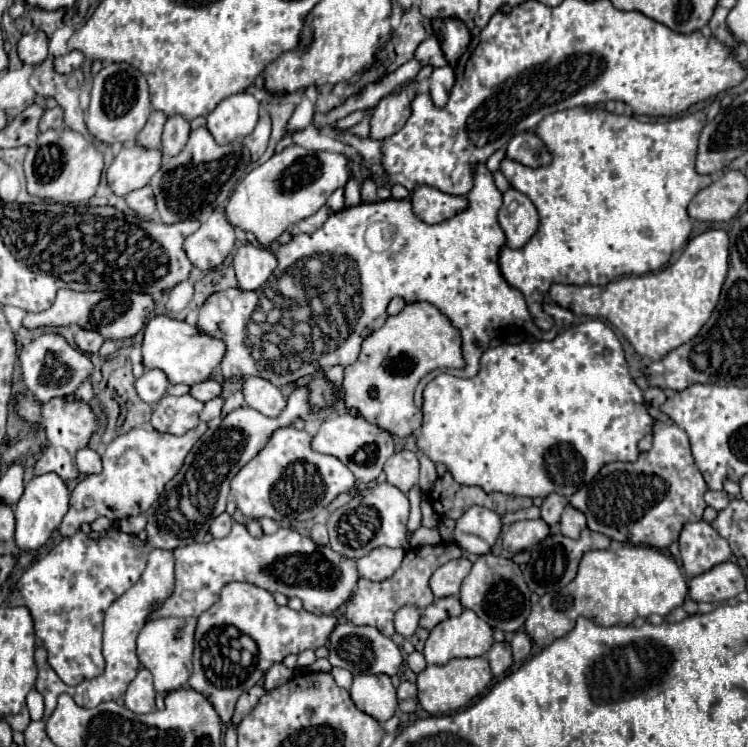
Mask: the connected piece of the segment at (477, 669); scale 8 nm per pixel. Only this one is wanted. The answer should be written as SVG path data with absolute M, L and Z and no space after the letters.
M484 657L474 659L452 659L446 665L428 665L418 675L418 705L430 715L446 715L466 707L474 697L478 697L488 683L492 681L492 673L488 661Z

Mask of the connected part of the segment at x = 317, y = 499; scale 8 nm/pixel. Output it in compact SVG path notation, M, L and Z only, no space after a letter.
M294 427L272 433L268 445L250 459L232 479L232 499L238 511L250 519L270 517L274 521L308 521L326 509L340 493L348 493L356 479L336 457L310 449L312 435Z

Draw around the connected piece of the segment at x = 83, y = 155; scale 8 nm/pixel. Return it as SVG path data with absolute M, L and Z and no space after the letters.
M50 129L46 133L40 133L38 141L28 149L28 155L24 159L28 193L54 203L80 203L90 199L96 193L102 169L102 153L72 129Z

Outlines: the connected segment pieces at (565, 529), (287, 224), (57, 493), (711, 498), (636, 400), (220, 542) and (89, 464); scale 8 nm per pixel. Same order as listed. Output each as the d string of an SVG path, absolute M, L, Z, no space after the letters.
M566 507L564 513L562 513L562 519L560 519L560 529L562 529L562 535L570 537L570 539L578 539L580 537L580 531L586 527L586 517L574 509L574 507Z
M290 145L282 153L276 153L266 163L254 167L234 189L232 197L226 203L226 219L232 227L238 227L242 231L254 233L256 241L262 247L268 247L274 239L278 239L284 231L288 231L294 223L314 215L326 199L336 191L338 187L344 187L348 181L348 169L346 169L346 157L342 153L326 153L326 151L308 151L300 145Z
M46 473L46 475L34 477L26 485L20 501L14 507L14 517L16 517L16 537L14 539L20 549L34 551L50 539L52 531L62 523L62 517L68 511L68 495L70 493L68 493L66 483L56 473Z
M708 491L708 493L704 495L704 501L706 501L712 509L722 511L722 509L730 503L730 497L726 495L726 491Z
M590 319L578 325L572 325L564 333L556 335L552 341L536 341L536 343L502 343L498 347L490 347L484 351L480 359L480 371L470 381L464 381L460 377L442 373L434 377L426 389L424 389L424 405L422 405L422 427L416 439L418 451L430 457L434 463L446 465L446 469L452 473L454 481L466 487L480 487L486 493L504 493L504 495L518 495L518 497L548 497L550 493L558 493L564 497L570 497L578 487L584 483L590 483L592 477L602 469L602 465L610 461L636 461L638 459L638 441L650 431L652 417L646 411L646 403L642 397L642 391L634 383L634 379L628 373L628 365L624 359L622 345L614 331L602 323L600 319Z
M234 523L228 537L176 549L174 559L176 559L174 593L150 617L174 617L174 615L198 617L218 601L222 587L230 581L254 583L270 593L280 591L286 597L298 597L304 609L310 613L334 615L338 607L350 599L358 583L358 571L354 559L342 557L334 553L330 547L316 545L310 537L300 535L298 531L286 527L278 529L274 535L264 535L256 539L246 531L244 525Z
M88 447L80 449L76 453L76 463L78 463L78 469L82 475L92 475L92 473L100 473L102 471L102 461L100 461L100 455Z

